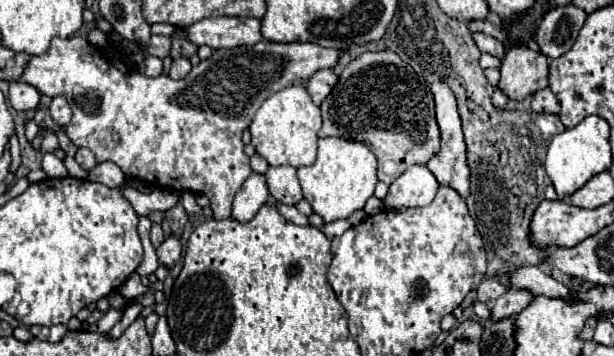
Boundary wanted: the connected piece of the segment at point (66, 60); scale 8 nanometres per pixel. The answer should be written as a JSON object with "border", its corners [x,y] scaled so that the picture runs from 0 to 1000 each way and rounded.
{"border":[[[91,104],[91,115],[85,115],[81,138],[68,154],[59,154],[52,160],[52,171],[46,177],[46,194],[39,199],[39,211],[33,216],[33,228],[39,222],[39,233],[49,233],[52,244],[59,244],[68,267],[78,267],[78,272],[94,272],[94,267],[104,267],[117,301],[117,340],[104,357],[107,379],[114,385],[114,396],[124,407],[124,413],[140,413],[147,419],[153,435],[156,435],[156,452],[182,452],[189,458],[199,486],[205,497],[221,497],[221,503],[231,503],[238,514],[251,514],[254,525],[267,525],[274,537],[287,537],[287,542],[296,542],[296,537],[313,537],[313,542],[332,542],[339,559],[342,559],[342,581],[349,593],[349,610],[352,615],[368,615],[378,604],[378,559],[384,548],[384,537],[391,531],[391,520],[397,514],[401,497],[410,492],[410,469],[407,469],[407,441],[397,430],[397,402],[394,402],[394,368],[410,346],[410,329],[417,317],[417,306],[423,301],[423,289],[430,278],[440,272],[440,261],[450,261],[463,244],[472,244],[472,239],[498,239],[502,222],[521,199],[521,194],[537,194],[544,188],[550,171],[550,143],[547,138],[528,138],[521,126],[508,126],[508,121],[443,121],[443,115],[423,115],[410,132],[384,132],[384,138],[352,138],[345,149],[342,166],[336,171],[326,171],[319,188],[313,188],[313,199],[300,216],[300,222],[277,222],[274,211],[257,211],[257,216],[238,216],[231,211],[228,199],[215,194],[208,205],[199,205],[192,188],[186,188],[160,138],[153,138],[140,110],[134,104],[111,104],[111,110],[98,110]]]}

